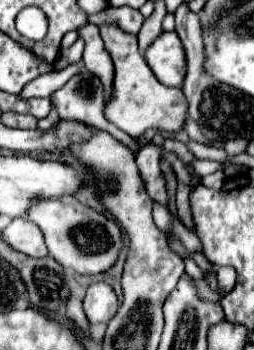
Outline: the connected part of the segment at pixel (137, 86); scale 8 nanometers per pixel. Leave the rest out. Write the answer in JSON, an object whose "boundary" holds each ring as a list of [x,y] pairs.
{"boundary":[[[101,25],[99,31],[105,49],[109,51],[115,65],[115,89],[111,103],[105,107],[105,117],[133,139],[143,135],[147,129],[159,129],[169,133],[181,131],[187,119],[187,99],[183,91],[177,87],[163,85],[153,75],[145,57],[139,53],[137,35],[129,35],[121,29],[115,29],[115,25]]]}

